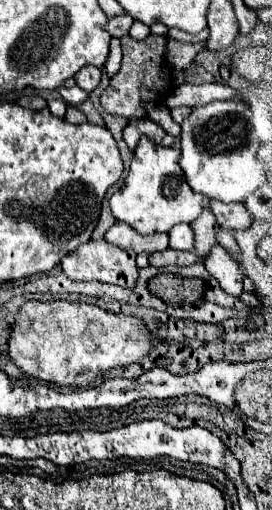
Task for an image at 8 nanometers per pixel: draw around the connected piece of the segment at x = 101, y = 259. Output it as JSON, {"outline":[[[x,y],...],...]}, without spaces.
{"outline":[[[91,240],[67,254],[61,260],[61,270],[71,280],[99,280],[125,288],[131,288],[139,274],[135,256],[105,240]]]}

